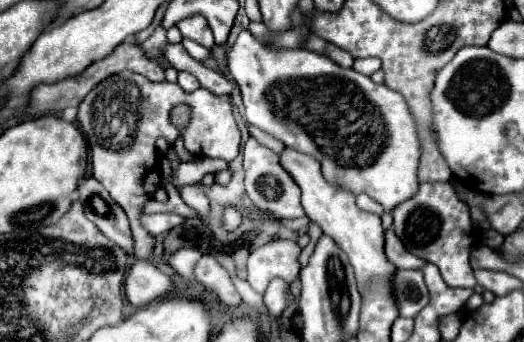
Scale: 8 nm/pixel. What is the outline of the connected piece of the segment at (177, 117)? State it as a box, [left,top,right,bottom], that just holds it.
[170,104,190,130]

